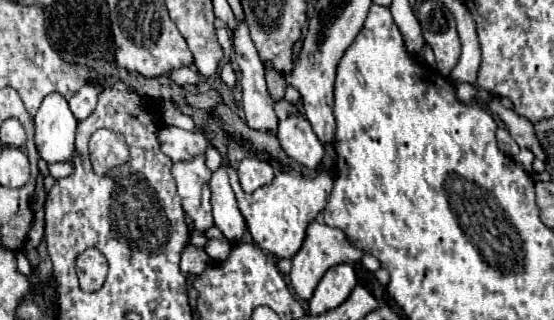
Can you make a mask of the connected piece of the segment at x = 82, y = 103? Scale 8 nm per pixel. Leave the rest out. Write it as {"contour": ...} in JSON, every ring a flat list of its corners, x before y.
{"contour":[[84,86,80,92,76,92,68,100,68,106,70,106,70,110,72,110,76,120,84,120,96,108,98,94,100,94,100,88,96,88,96,86]]}

